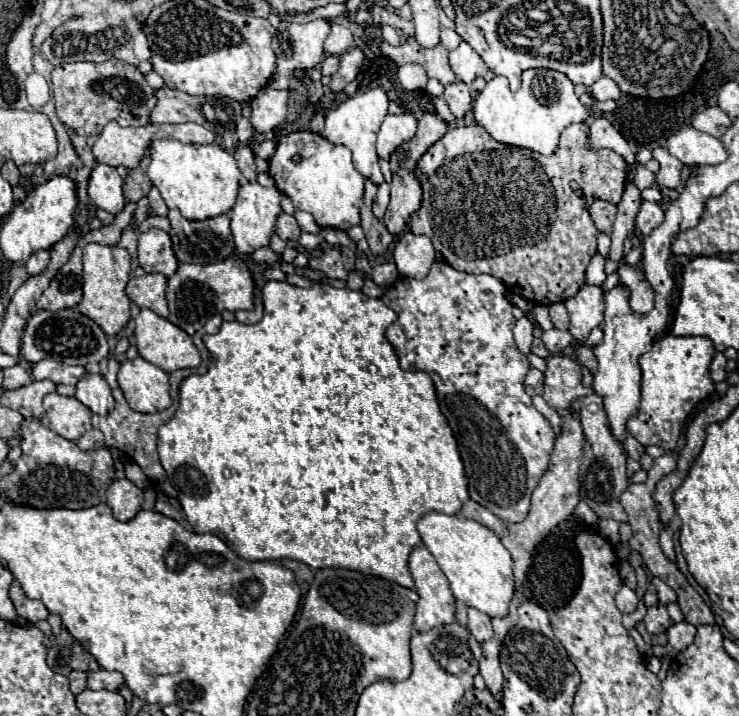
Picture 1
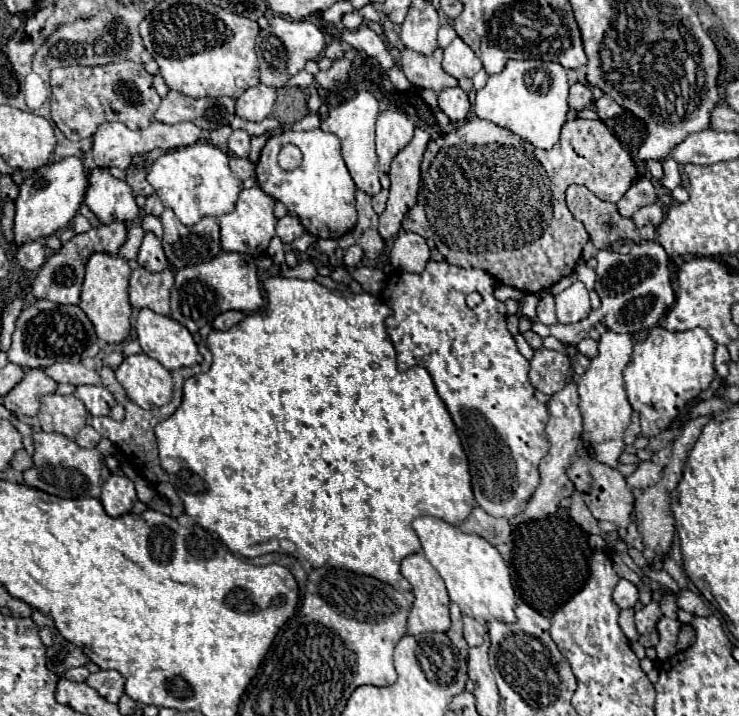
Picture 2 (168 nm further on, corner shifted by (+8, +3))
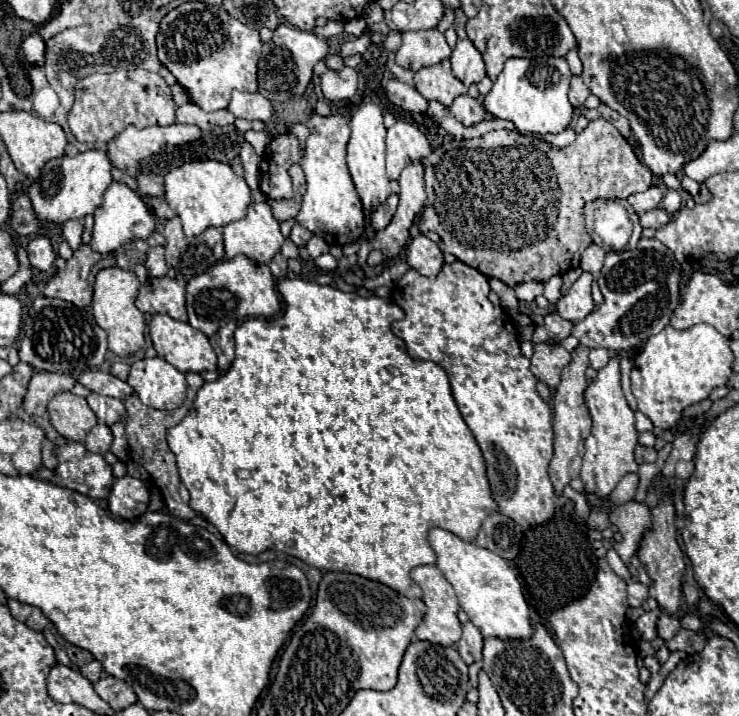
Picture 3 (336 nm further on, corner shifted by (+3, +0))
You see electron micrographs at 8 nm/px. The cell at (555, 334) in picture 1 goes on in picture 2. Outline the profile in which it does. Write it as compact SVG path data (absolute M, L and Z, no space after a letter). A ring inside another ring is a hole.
M640 242L634 244L628 254L616 254L608 250L600 250L596 266L596 292L602 300L598 310L592 310L590 316L576 324L552 324L544 326L540 322L532 324L532 330L540 336L554 336L562 344L576 346L584 338L598 340L600 334L610 328L614 332L638 332L658 324L660 316L672 306L674 292L668 276L668 256L658 242Z

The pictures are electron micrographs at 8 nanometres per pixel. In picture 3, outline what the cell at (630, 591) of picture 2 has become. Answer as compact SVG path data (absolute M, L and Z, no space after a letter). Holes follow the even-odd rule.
M629 581L627 583L627 593L629 593L629 605L631 607L641 607L643 601L647 599L647 587L639 581Z

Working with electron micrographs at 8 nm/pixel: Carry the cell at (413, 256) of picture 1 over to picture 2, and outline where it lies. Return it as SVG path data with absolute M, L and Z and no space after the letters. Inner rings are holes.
M406 230L398 232L394 246L390 250L390 262L396 270L420 274L426 268L428 258L430 258L430 248L422 236Z

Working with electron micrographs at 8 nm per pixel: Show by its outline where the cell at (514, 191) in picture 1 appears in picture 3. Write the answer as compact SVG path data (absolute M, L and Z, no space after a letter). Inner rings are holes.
M605 119L591 121L571 145L561 149L507 129L477 139L449 141L425 157L423 167L429 199L419 219L421 233L437 233L445 243L445 253L511 287L533 279L545 283L549 277L579 265L581 251L591 245L583 221L585 203L593 199L627 199L631 193L647 191L653 181L649 167L639 163L633 147Z

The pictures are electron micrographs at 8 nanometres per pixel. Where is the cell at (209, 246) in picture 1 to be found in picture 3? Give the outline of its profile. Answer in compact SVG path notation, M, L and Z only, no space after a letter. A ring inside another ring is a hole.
M173 217L165 223L163 235L167 239L165 243L167 265L173 267L175 271L181 271L187 279L209 271L209 267L213 267L225 257L221 229L209 227L197 237L187 237L181 229L179 217Z

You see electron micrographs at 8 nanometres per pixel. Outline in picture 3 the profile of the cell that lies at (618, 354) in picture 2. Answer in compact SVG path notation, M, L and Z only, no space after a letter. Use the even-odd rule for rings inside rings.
M613 355L609 365L597 373L593 383L589 383L585 391L585 401L593 417L593 429L591 435L585 439L581 479L585 483L585 493L593 493L601 499L611 495L623 475L637 473L637 463L633 459L633 449L637 445L635 415L621 391L619 377L619 359L617 355Z

